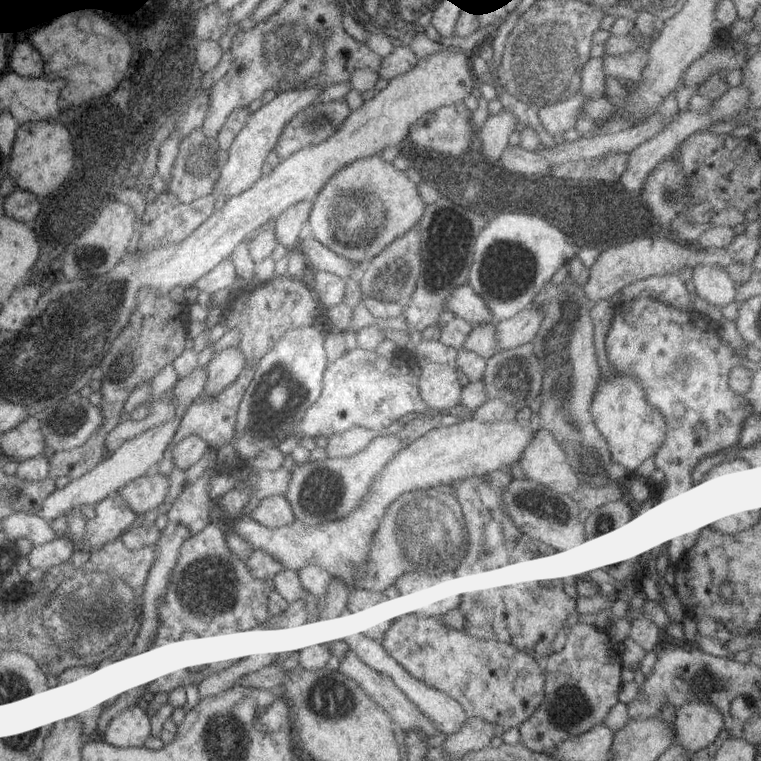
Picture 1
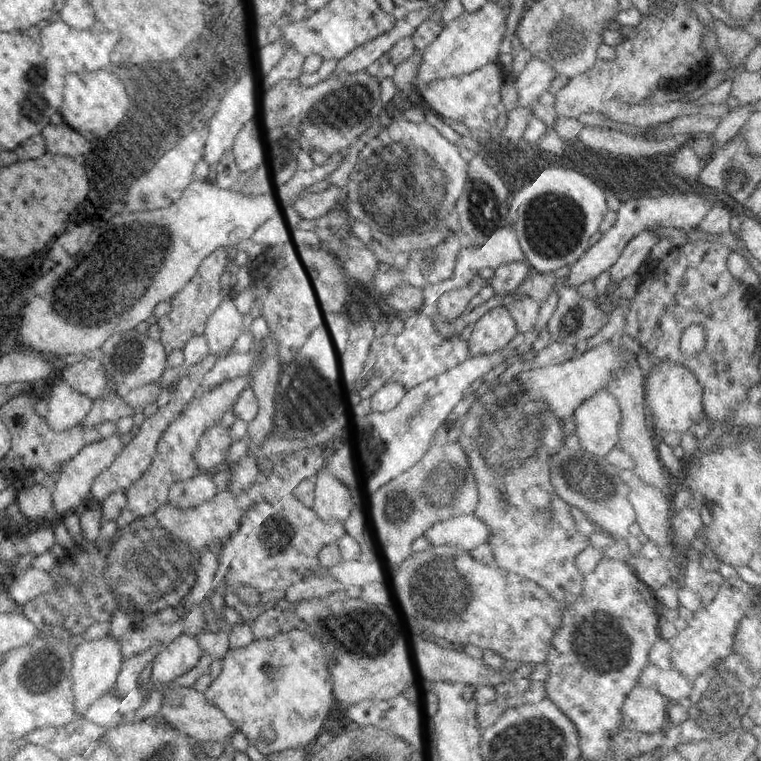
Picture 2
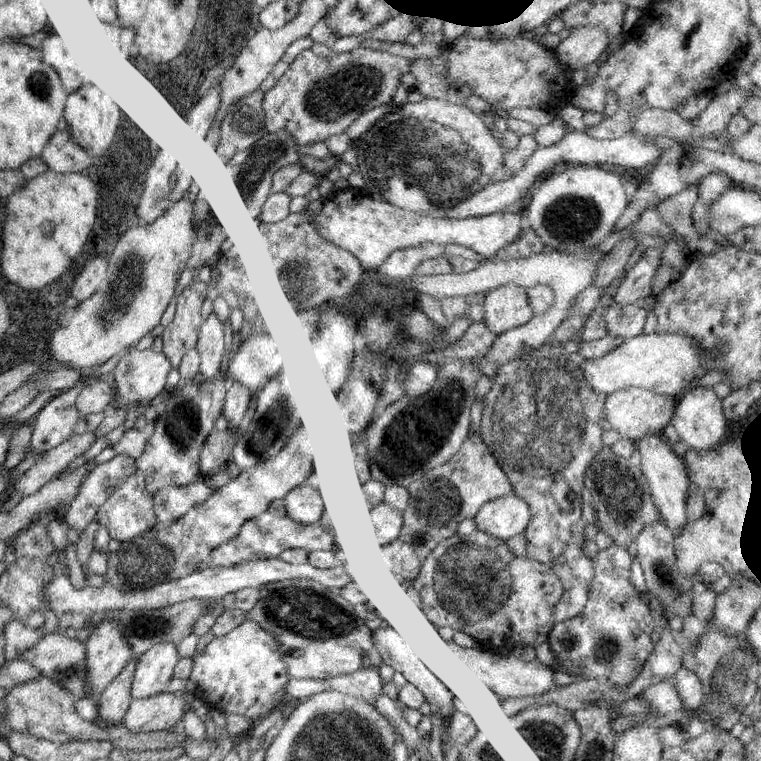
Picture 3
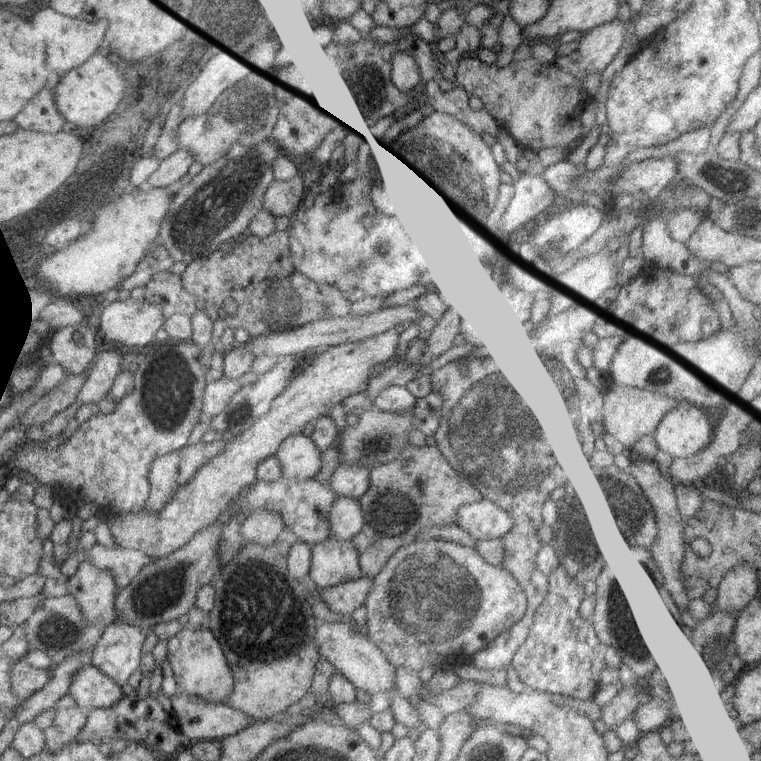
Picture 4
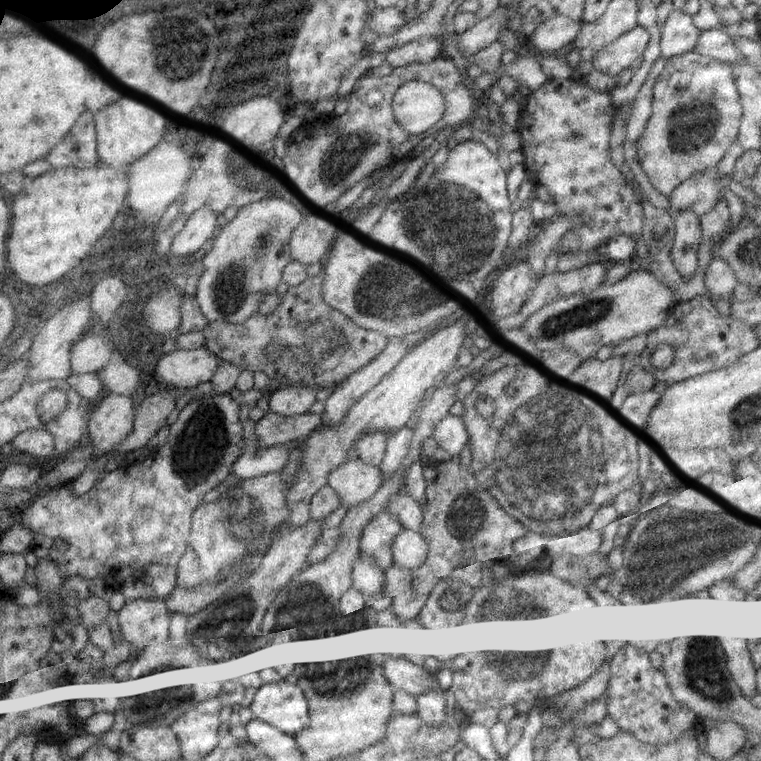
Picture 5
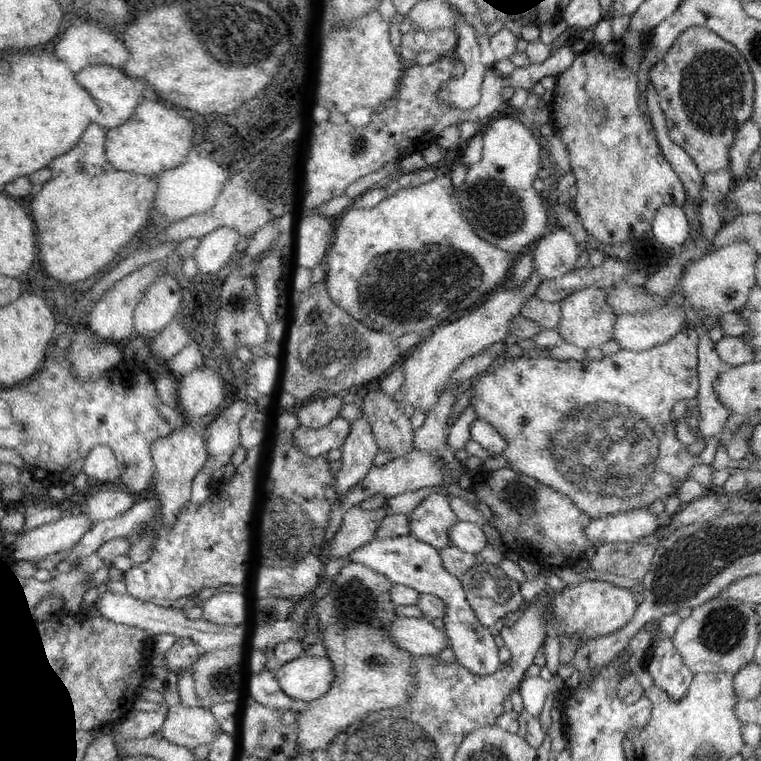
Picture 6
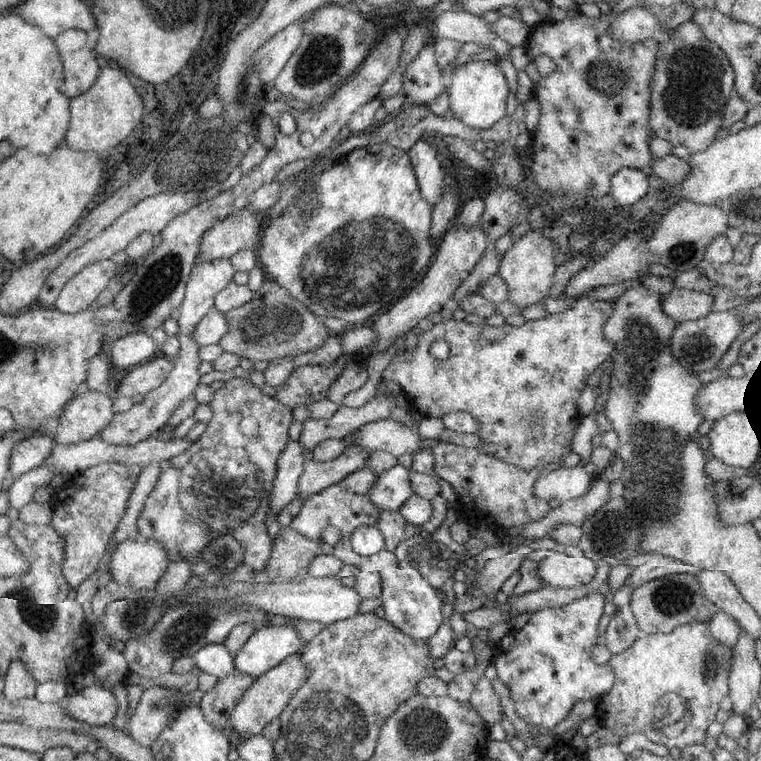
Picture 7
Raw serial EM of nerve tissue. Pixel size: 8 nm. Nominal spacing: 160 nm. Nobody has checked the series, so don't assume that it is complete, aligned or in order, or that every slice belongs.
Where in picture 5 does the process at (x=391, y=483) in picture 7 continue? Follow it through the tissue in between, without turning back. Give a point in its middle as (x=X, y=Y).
(x=376, y=543)

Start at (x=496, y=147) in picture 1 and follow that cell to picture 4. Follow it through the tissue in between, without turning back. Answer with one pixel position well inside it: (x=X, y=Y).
(x=599, y=47)

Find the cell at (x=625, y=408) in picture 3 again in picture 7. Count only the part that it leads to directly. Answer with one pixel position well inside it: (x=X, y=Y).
(x=726, y=395)

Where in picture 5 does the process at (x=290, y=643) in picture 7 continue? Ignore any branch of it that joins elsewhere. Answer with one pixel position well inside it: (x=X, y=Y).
(x=280, y=704)

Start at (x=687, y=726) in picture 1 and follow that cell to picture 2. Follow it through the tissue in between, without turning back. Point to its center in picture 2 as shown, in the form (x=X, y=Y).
(x=756, y=641)

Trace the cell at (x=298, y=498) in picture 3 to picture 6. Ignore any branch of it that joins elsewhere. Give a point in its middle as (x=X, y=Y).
(x=419, y=470)

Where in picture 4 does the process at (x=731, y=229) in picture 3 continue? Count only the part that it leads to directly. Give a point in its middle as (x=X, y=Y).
(x=707, y=243)

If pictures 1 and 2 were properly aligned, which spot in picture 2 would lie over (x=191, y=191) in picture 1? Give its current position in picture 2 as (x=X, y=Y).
(x=252, y=156)

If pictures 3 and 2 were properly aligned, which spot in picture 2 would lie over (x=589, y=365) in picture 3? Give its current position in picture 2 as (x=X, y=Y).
(x=571, y=369)

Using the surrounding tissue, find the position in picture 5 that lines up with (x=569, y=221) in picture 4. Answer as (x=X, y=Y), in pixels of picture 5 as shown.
(x=584, y=254)

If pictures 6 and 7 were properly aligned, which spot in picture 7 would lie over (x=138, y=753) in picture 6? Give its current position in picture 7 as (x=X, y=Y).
(x=61, y=729)

